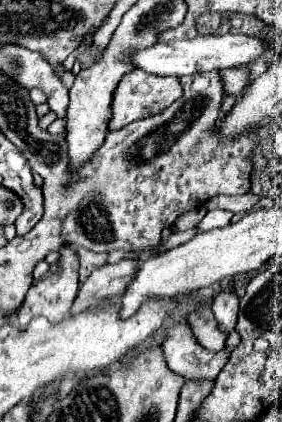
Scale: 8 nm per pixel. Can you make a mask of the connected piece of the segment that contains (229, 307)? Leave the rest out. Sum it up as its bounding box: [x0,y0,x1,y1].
[214,289,238,333]

